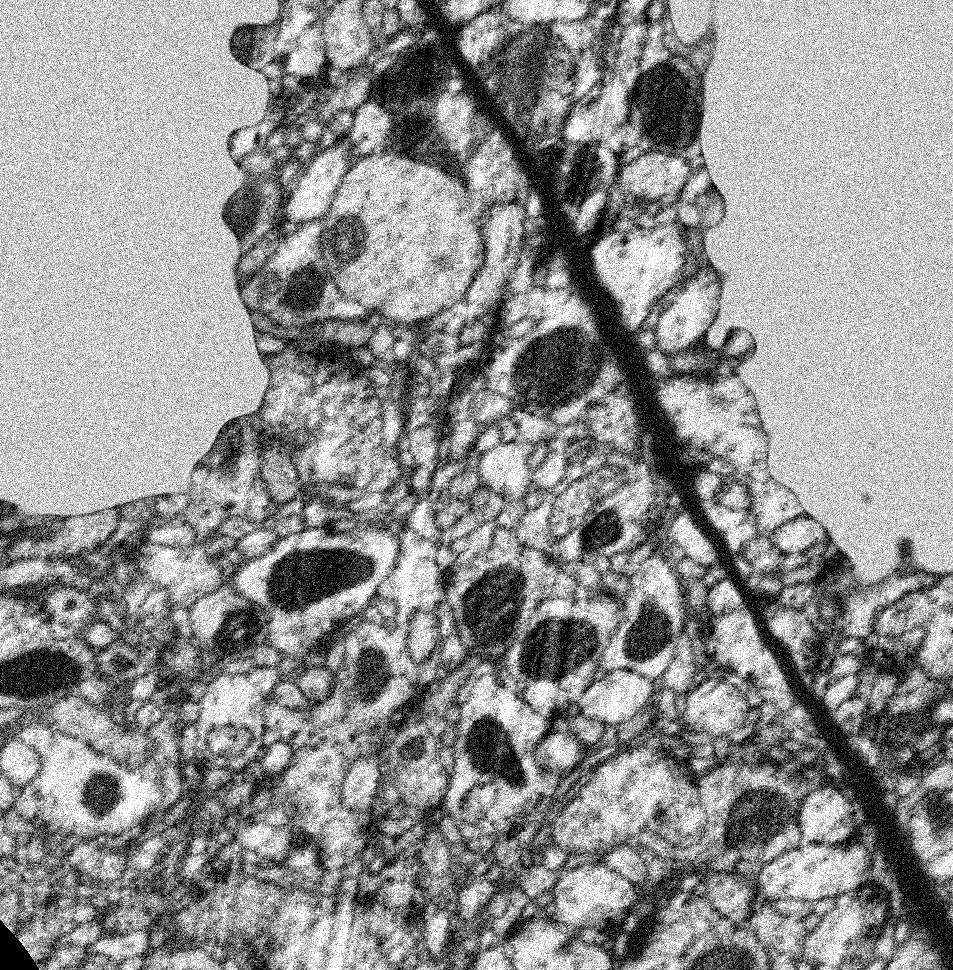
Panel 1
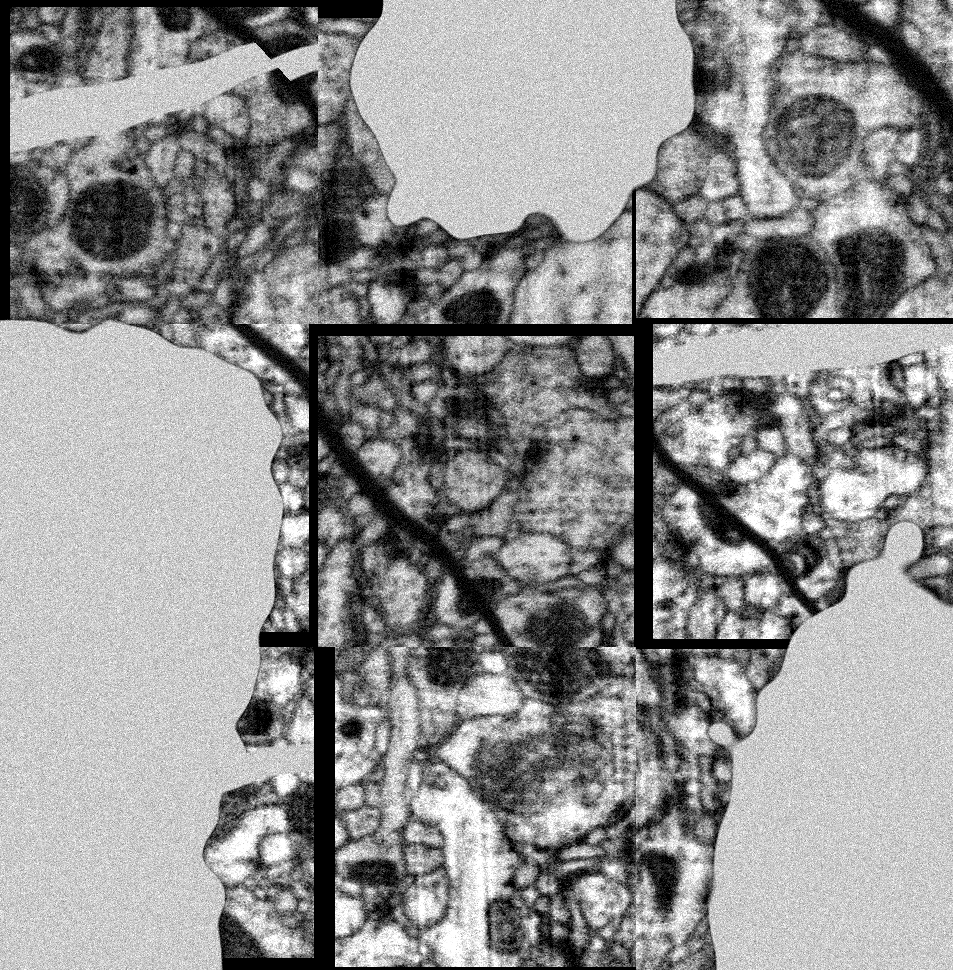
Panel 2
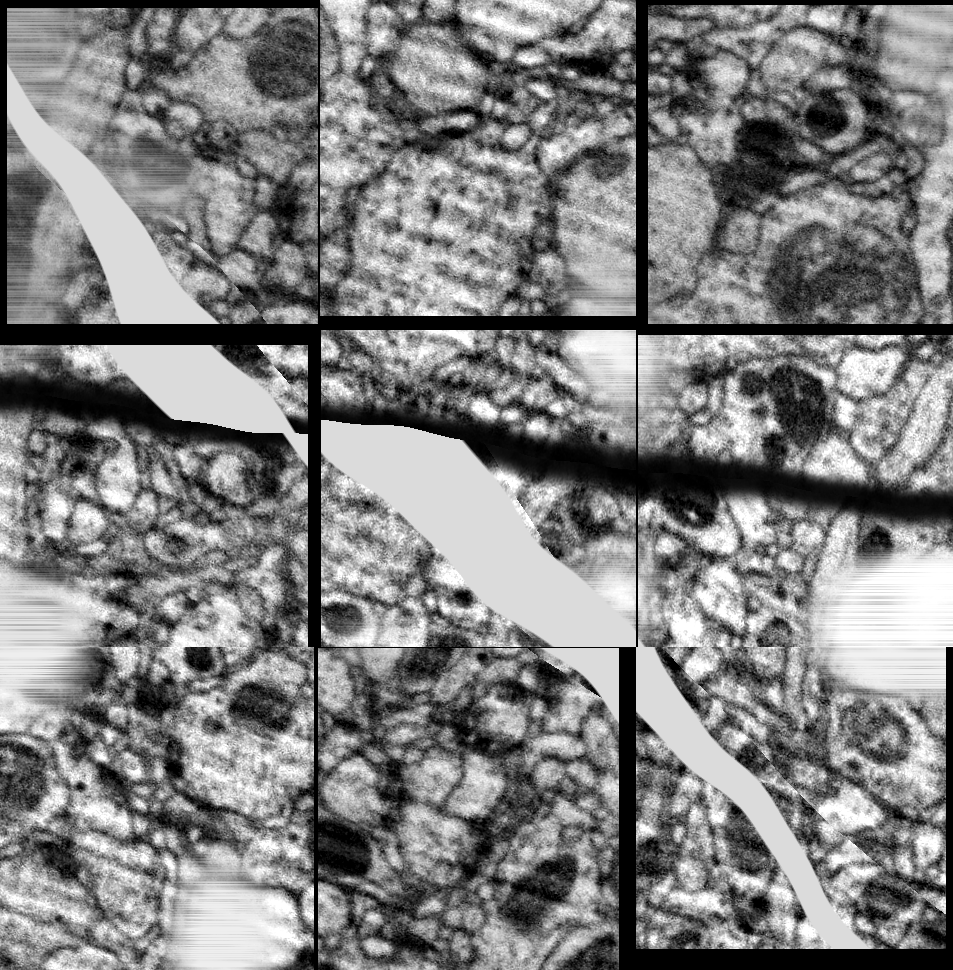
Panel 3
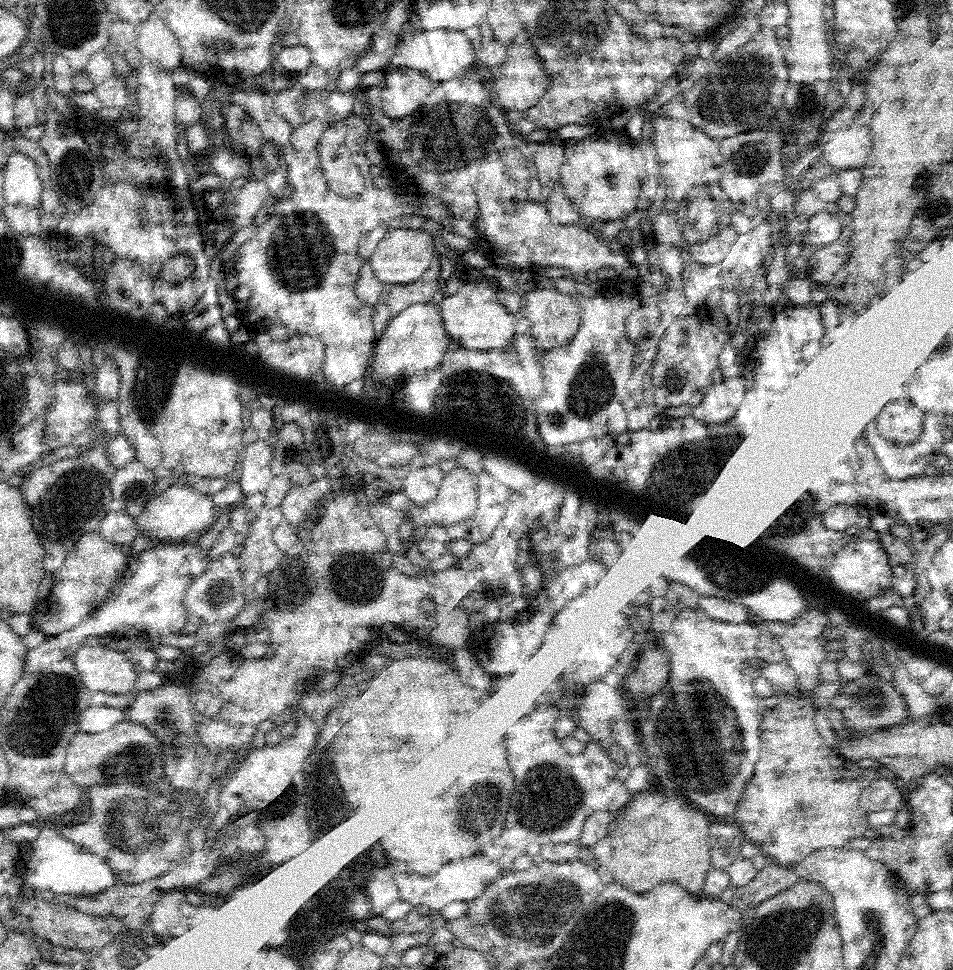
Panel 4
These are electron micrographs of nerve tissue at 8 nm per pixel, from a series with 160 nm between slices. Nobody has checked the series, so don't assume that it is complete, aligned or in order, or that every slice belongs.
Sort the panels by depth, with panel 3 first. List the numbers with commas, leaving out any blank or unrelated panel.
3, 2, 1, 4

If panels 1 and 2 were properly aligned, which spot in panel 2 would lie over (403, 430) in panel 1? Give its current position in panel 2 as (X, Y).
(253, 276)

